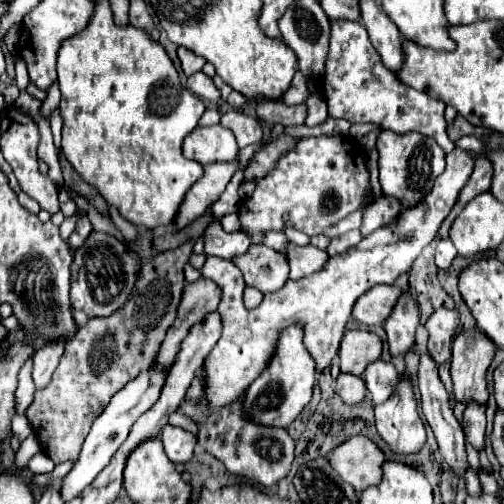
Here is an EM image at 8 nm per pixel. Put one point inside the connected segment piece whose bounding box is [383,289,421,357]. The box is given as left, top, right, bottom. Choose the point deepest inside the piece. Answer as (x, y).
(401, 325)

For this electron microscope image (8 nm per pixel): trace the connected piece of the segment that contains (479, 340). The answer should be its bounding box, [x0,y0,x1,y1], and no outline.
[451,327,497,403]

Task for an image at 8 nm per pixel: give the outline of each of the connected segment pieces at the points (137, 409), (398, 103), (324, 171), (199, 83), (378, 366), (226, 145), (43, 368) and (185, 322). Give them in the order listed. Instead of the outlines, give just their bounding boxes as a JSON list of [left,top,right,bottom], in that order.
[[61,363,169,501],[321,19,455,153],[239,137,369,245],[187,71,221,101],[363,359,399,405],[183,125,239,165],[33,339,65,387],[157,279,221,365]]

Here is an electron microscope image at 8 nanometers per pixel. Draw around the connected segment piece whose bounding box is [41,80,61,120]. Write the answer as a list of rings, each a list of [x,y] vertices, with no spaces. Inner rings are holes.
[[[55,80],[49,88],[49,91],[47,91],[47,97],[42,103],[41,114],[49,120],[51,112],[59,107],[60,100],[61,93],[58,87],[58,81]]]

